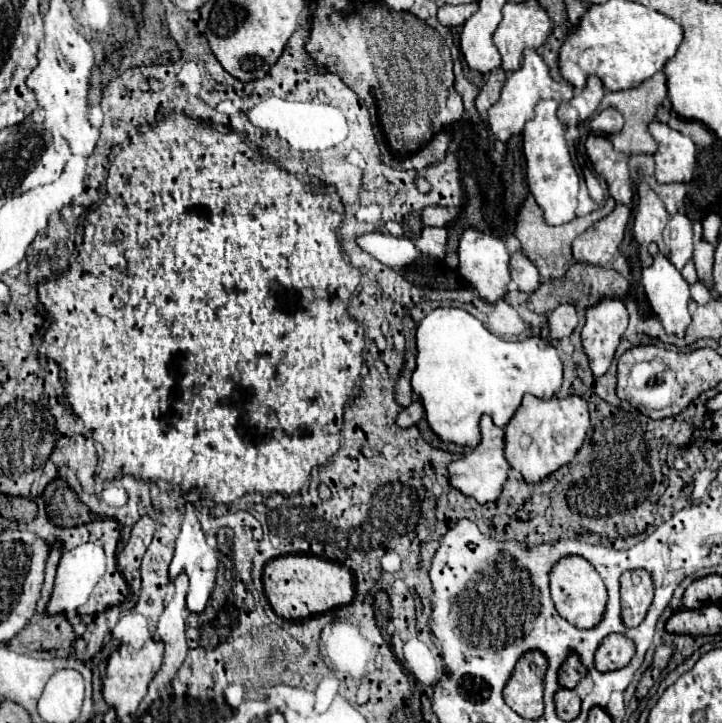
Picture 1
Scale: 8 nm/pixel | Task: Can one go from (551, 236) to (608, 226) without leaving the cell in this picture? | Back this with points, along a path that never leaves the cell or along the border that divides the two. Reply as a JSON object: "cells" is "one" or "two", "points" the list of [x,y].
{"cells":"two","points":[[574,262],[574,257],[572,256],[573,241],[591,225],[610,215],[615,210],[616,204]]}

